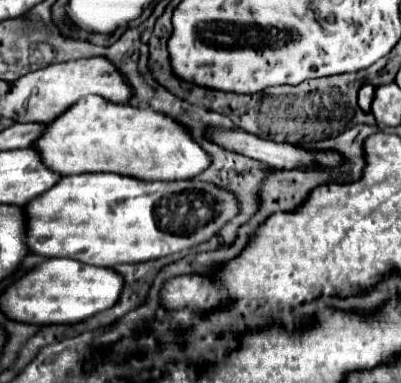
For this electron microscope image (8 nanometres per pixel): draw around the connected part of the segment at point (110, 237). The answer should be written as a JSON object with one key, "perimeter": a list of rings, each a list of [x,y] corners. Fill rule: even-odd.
{"perimeter":[[[83,173],[63,177],[61,183],[25,205],[27,245],[31,253],[45,257],[71,257],[87,265],[117,267],[123,263],[141,263],[191,249],[215,237],[229,221],[239,215],[239,201],[231,189],[219,189],[209,181],[139,181],[119,173]]]}

